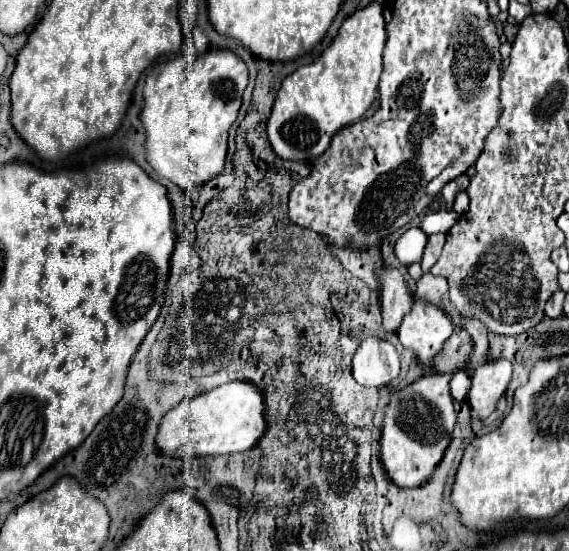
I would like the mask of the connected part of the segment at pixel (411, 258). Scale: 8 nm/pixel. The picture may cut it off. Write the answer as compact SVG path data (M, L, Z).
M421 228L407 230L395 244L395 256L403 266L421 262L423 250L427 246L427 234Z

